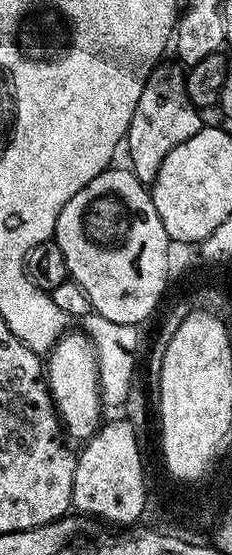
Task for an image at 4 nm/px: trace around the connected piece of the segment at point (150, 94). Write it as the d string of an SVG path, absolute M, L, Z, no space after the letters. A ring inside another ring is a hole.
M161 63L154 67L154 71L150 71L150 75L142 87L138 107L134 107L134 115L130 119L128 128L126 149L128 145L129 162L127 161L127 164L130 166L132 174L145 183L151 183L156 178L158 167L162 167L162 159L166 159L166 155L170 155L170 151L174 151L174 147L178 147L178 143L186 143L186 139L193 137L202 128L201 110L196 109L194 103L190 103L190 95L186 95L185 70L179 64L171 64Z

